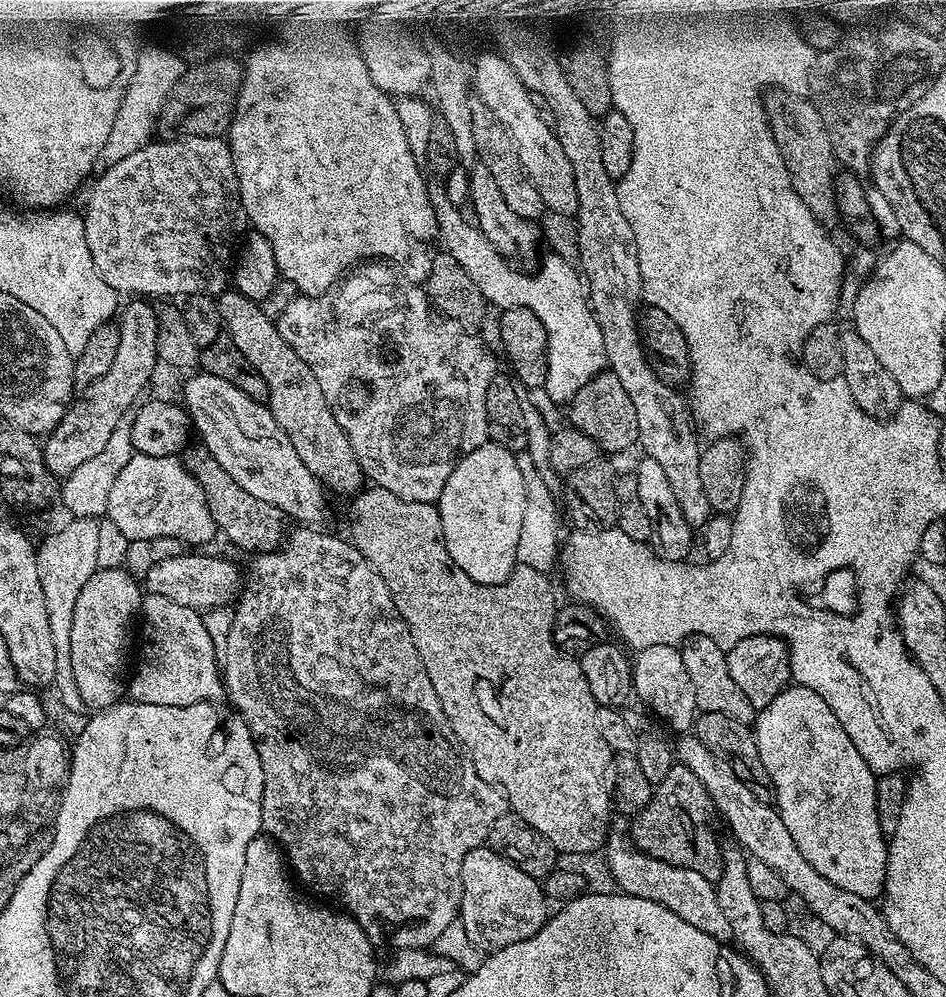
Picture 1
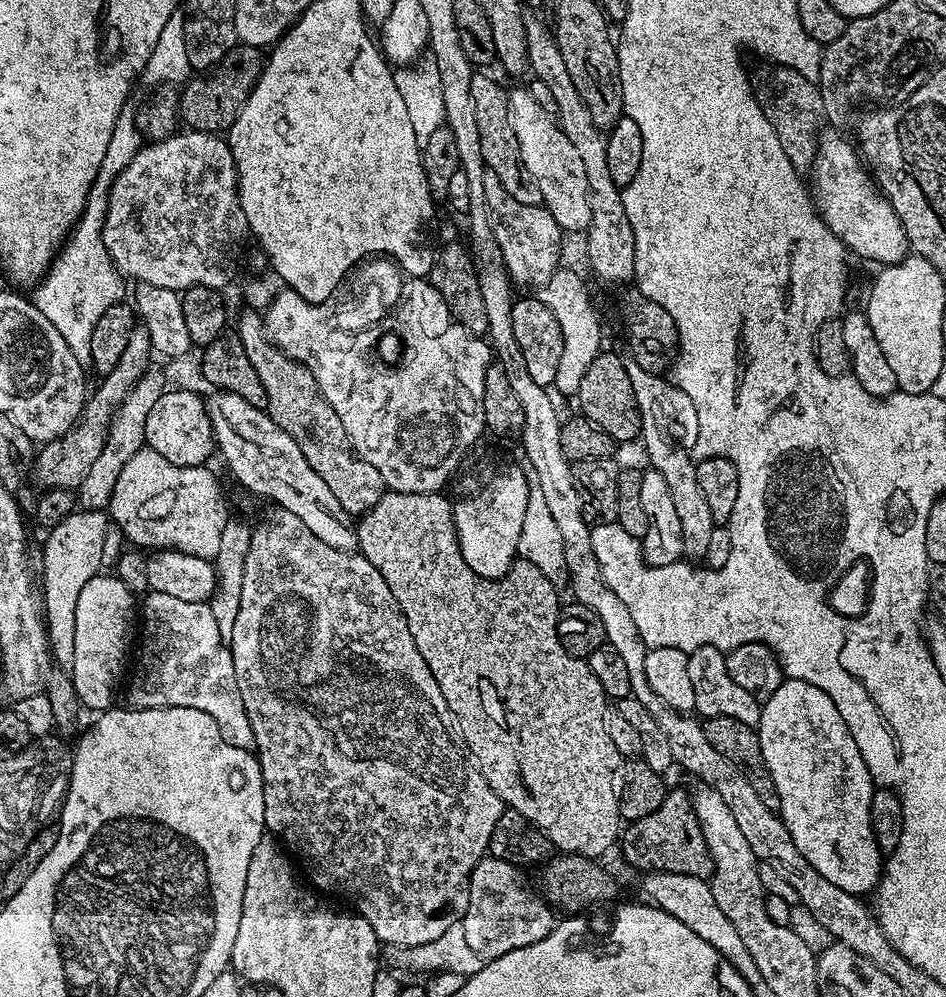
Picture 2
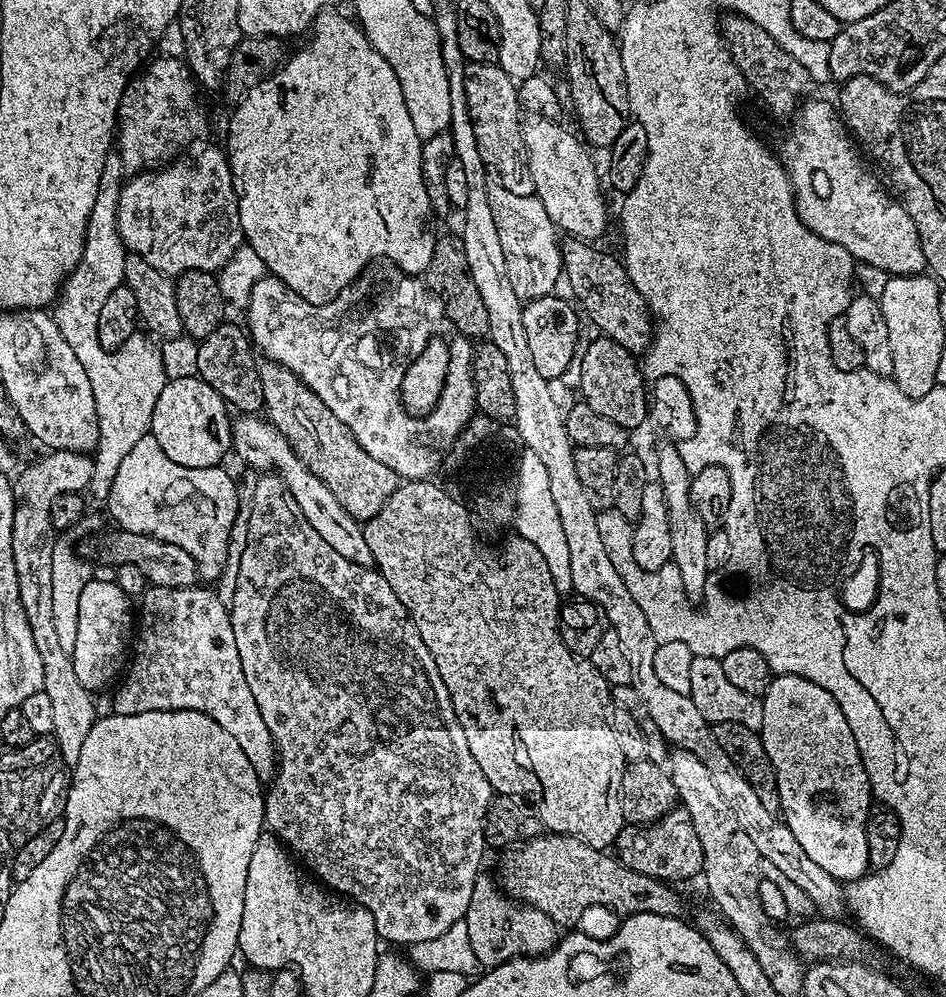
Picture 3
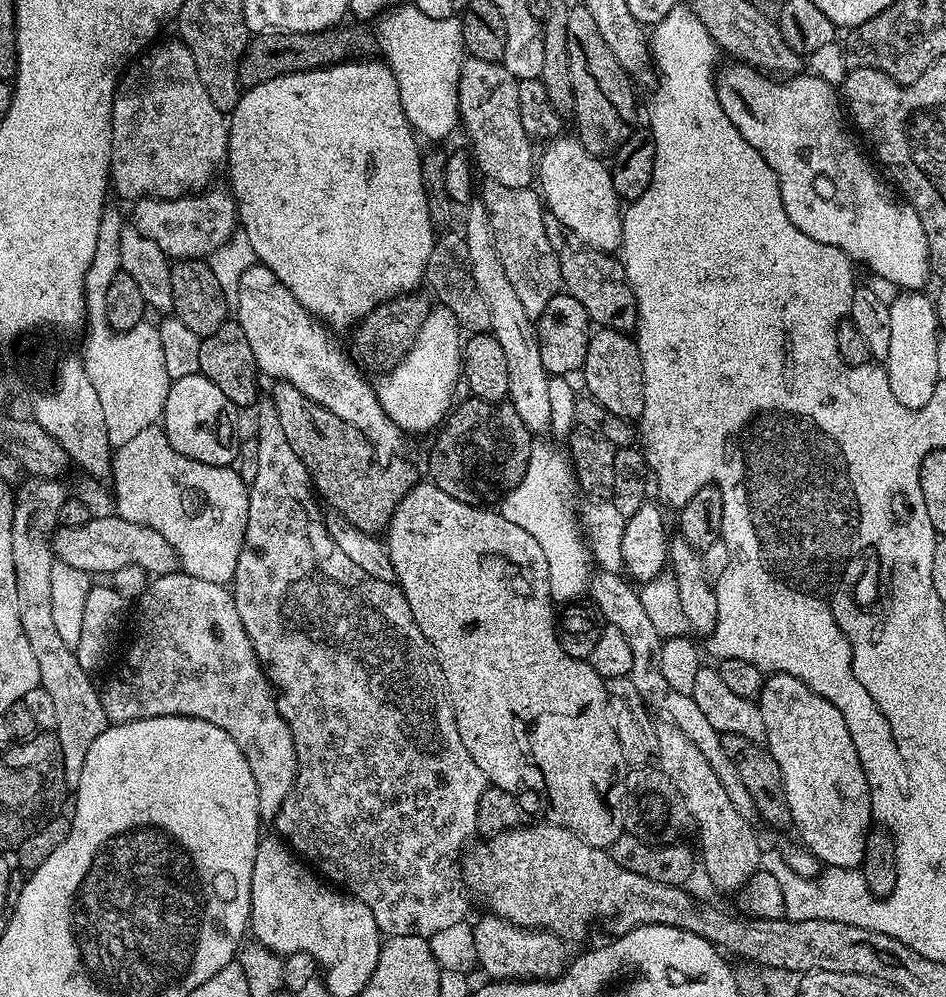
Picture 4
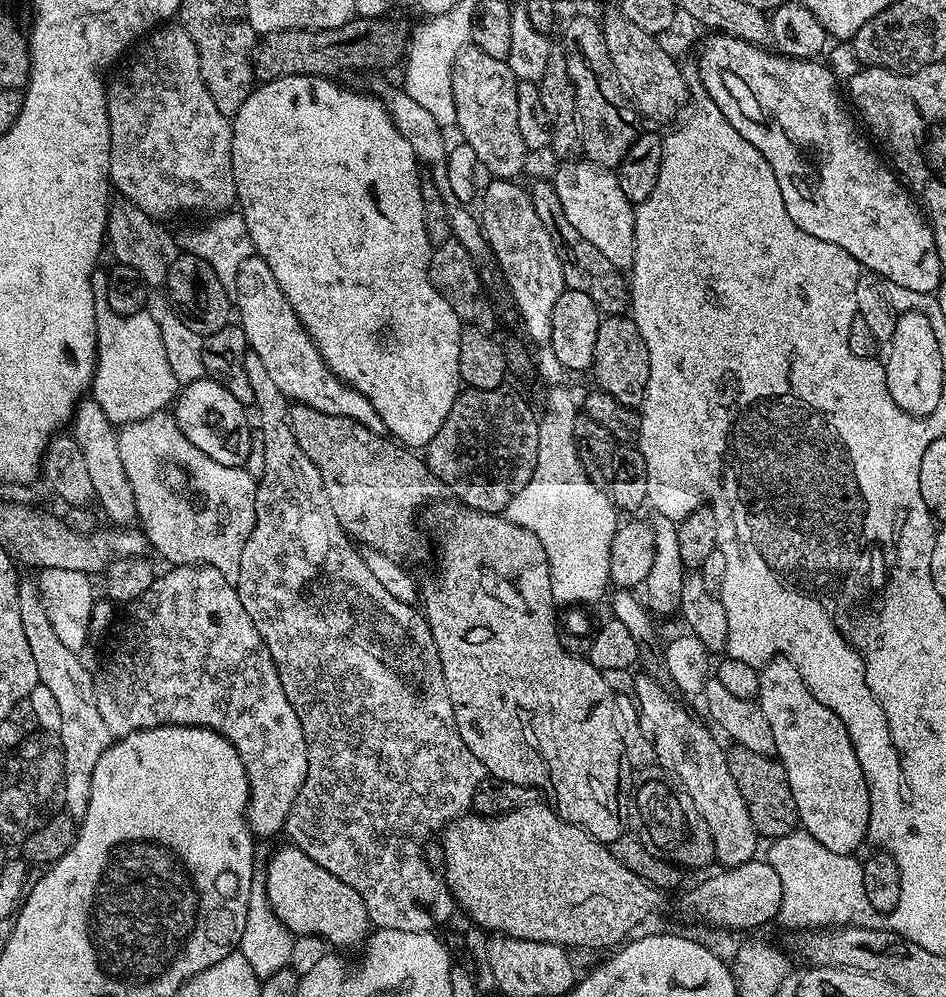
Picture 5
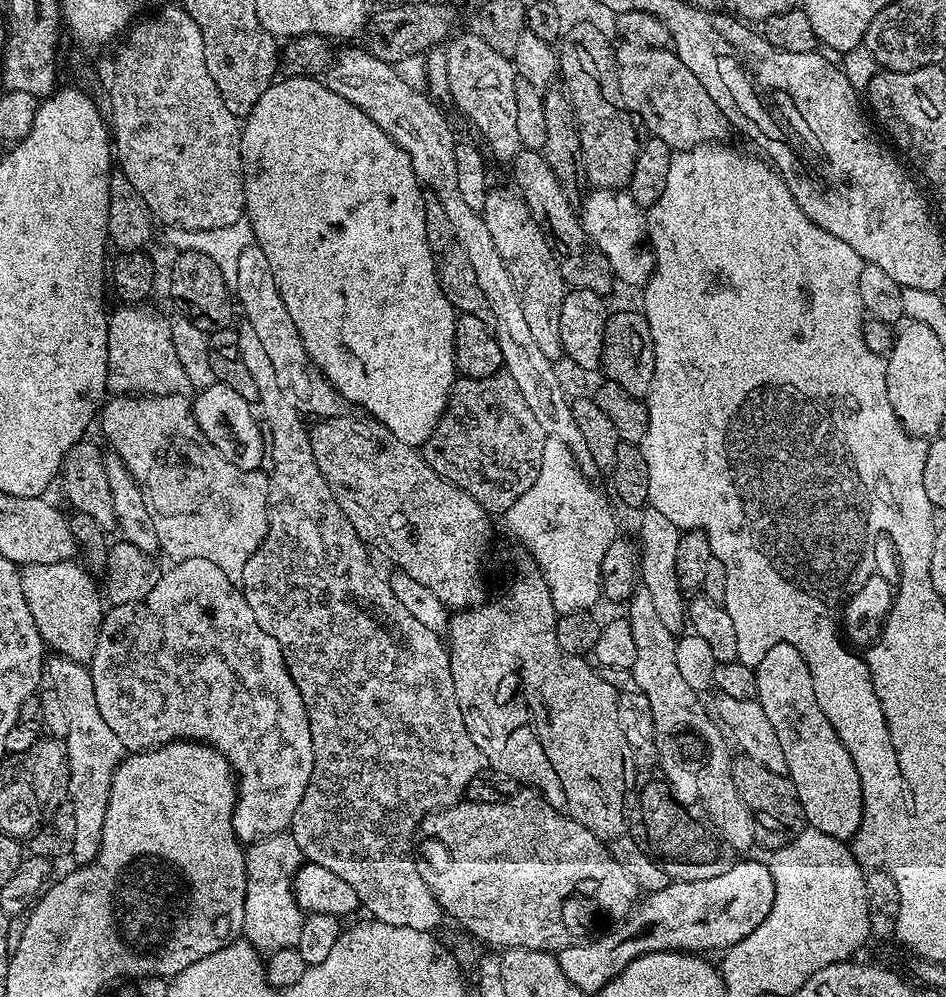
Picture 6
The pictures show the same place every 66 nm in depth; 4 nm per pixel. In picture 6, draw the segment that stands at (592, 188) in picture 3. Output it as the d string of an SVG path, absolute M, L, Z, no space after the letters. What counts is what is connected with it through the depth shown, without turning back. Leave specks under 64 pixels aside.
M598 188L589 191L584 205L579 205L578 215L584 233L592 239L597 250L608 259L613 277L624 284L643 286L648 283L654 267L654 256L646 247L646 216L626 190Z

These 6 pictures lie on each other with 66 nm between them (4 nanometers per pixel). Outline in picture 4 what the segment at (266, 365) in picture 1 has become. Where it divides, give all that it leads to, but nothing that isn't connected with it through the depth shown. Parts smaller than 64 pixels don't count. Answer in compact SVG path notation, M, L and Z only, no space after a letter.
M283 382L271 385L270 399L276 407L286 442L308 467L309 477L319 497L358 530L380 534L392 520L398 502L418 482L416 468L400 458L392 458L384 465L372 443L350 422L342 422L338 414L330 414L318 402L306 398L302 390Z

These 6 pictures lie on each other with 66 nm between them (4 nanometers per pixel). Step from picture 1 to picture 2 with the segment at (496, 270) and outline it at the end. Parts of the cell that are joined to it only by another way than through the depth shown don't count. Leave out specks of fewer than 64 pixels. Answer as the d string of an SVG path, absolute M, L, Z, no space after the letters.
M559 267L556 273L539 289L538 299L554 314L560 327L560 357L555 387L565 394L579 393L582 374L590 370L590 362L602 351L600 345L600 320L592 309L592 300L588 297L586 280L572 274L570 270Z

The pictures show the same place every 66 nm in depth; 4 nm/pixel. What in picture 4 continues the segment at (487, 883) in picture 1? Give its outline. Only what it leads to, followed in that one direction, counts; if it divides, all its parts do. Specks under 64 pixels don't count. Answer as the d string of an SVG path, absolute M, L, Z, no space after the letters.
M484 914L480 921L474 924L474 946L478 950L476 959L479 971L484 971L489 981L497 980L555 980L569 963L569 945L552 932L543 930L529 930L511 924L500 916Z

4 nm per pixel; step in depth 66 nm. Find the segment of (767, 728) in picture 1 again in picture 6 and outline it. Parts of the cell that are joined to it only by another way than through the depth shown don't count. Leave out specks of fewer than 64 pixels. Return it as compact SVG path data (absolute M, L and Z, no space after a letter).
M778 644L766 650L756 667L756 681L756 699L762 710L766 710L774 734L778 734L782 754L786 754L787 776L794 782L805 821L822 830L822 834L830 834L830 838L847 841L862 820L862 782L854 758L850 758L846 746L842 746L834 726L830 726L830 718L822 714L822 706L818 706L810 666L806 666L794 646Z

